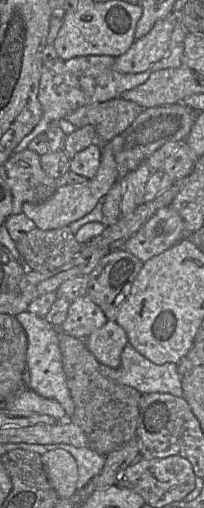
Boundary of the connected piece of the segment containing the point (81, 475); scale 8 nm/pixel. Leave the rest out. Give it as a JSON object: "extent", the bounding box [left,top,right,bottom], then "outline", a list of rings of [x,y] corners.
{"extent":[54,443,106,490],"outline":[[[59,443],[54,444],[54,447],[64,449],[74,456],[78,466],[77,490],[83,488],[96,477],[103,469],[106,462],[105,455],[97,453],[89,446],[75,447],[70,444]]]}

